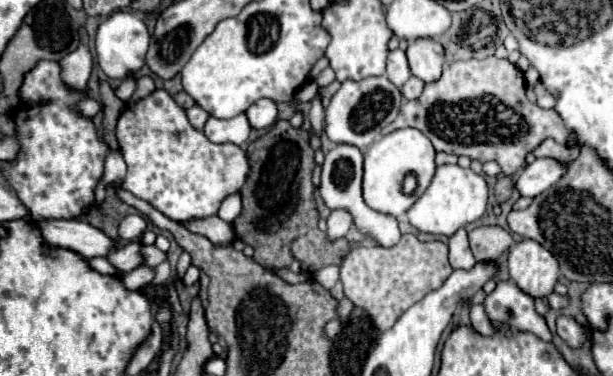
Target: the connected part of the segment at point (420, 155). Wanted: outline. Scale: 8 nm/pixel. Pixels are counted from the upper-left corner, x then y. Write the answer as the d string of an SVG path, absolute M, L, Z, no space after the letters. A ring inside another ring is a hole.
M415 128L395 130L375 144L371 144L365 152L365 174L363 174L363 198L369 208L389 216L403 216L427 190L435 174L435 148L425 134ZM405 176L413 176L417 186L411 194L405 194L403 182Z

